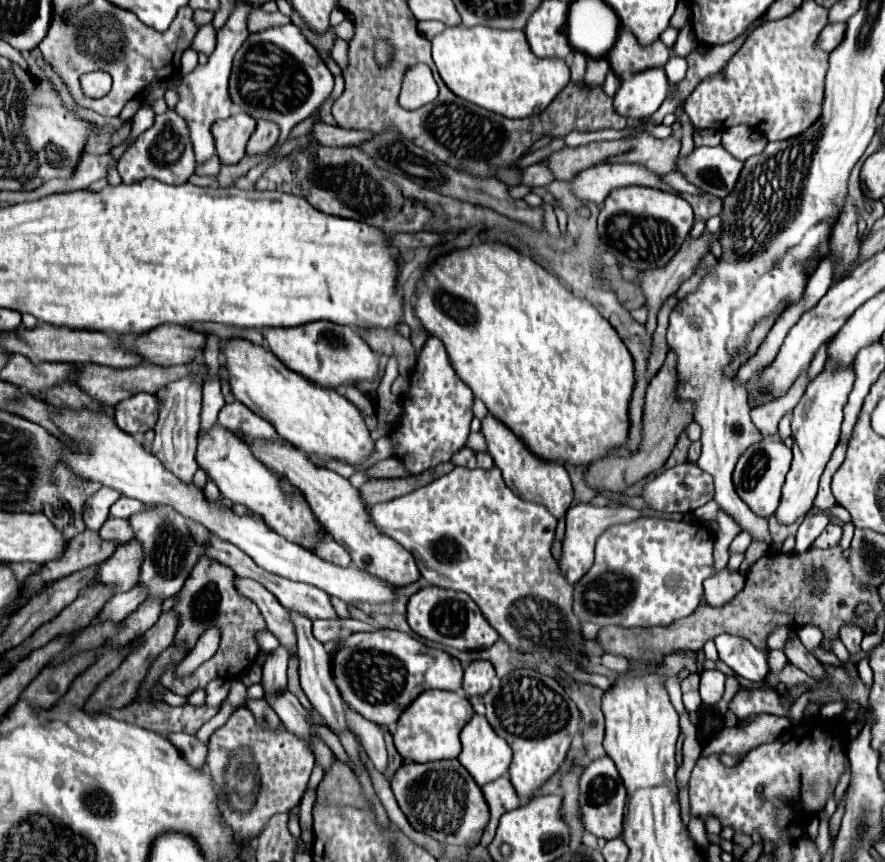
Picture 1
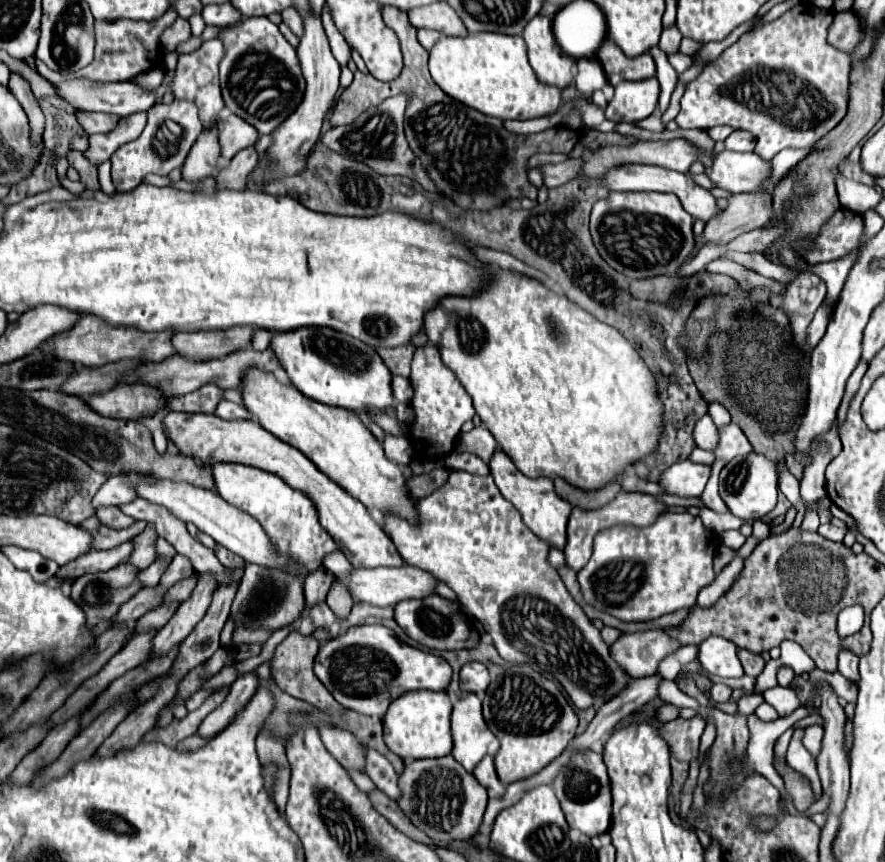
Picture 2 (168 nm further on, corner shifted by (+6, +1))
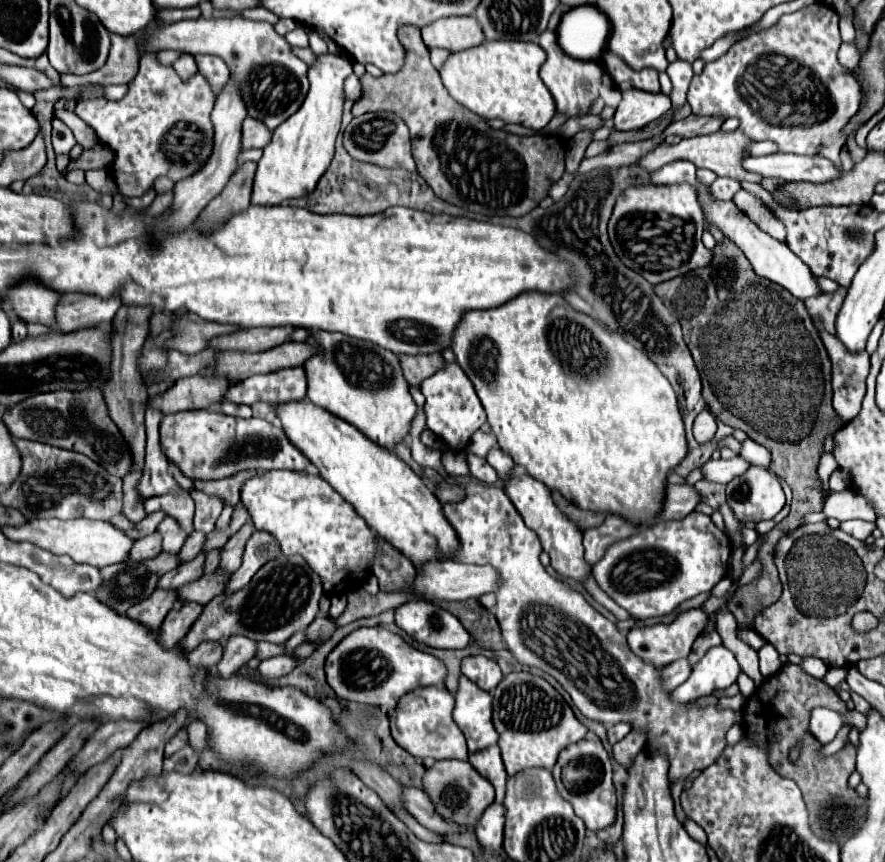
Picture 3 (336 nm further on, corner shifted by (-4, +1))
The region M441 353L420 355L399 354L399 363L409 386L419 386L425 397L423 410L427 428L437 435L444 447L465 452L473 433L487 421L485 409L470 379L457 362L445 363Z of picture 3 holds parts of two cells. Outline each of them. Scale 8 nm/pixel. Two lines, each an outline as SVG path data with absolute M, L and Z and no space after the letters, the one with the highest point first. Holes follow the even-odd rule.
M437 352L420 355L399 354L399 363L409 386L420 386L424 379L432 376L436 370L444 366L444 361L441 353Z
M457 362L445 363L436 373L424 379L419 388L425 397L423 410L427 428L437 435L446 449L465 452L473 433L487 421L485 409L466 373Z

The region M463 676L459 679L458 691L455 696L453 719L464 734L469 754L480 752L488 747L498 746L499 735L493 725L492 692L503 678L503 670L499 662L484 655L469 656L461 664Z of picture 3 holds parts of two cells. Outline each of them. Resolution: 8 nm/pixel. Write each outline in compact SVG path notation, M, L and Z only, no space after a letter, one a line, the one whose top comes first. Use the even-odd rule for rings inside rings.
M484 655L469 656L463 659L461 673L483 691L492 693L503 678L499 662Z
M465 676L459 679L453 719L464 734L469 754L498 746L499 735L493 725L493 696Z

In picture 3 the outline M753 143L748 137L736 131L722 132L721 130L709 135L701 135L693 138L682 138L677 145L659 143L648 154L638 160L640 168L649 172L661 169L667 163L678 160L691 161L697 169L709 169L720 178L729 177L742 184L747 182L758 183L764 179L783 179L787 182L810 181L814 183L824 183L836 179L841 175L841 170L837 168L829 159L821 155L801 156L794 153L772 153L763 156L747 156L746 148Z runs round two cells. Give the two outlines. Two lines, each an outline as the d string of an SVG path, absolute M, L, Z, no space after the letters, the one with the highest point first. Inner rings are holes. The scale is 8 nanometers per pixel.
M739 128L731 132L718 130L716 133L709 135L682 138L682 141L677 145L658 142L657 147L653 148L648 154L644 154L644 157L639 159L637 164L640 168L654 172L667 165L667 163L686 160L691 161L697 169L709 169L720 178L729 177L729 179L735 179L742 184L747 182L758 183L762 179L761 176L757 176L757 173L745 172L744 168L741 168L741 161L743 157L747 156L746 148L751 143L753 142L748 137L745 137Z
M772 153L763 156L745 156L741 161L745 172L757 173L764 179L783 179L787 182L810 181L824 183L841 175L829 159L821 155L801 156L794 153Z

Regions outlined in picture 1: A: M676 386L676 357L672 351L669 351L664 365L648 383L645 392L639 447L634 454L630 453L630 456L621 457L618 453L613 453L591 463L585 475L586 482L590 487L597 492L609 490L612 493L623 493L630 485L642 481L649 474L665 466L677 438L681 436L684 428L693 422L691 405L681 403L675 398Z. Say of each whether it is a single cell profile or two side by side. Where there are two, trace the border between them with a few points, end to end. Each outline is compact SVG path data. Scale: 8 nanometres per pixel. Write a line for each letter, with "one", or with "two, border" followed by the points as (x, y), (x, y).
A: one

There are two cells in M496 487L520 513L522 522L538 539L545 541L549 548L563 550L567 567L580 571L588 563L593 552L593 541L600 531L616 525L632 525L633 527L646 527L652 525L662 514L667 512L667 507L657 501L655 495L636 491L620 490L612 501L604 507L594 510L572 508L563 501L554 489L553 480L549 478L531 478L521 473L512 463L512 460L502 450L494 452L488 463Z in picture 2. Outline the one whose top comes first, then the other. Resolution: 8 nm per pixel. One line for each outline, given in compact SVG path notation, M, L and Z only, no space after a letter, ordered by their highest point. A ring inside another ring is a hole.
M502 450L494 452L488 464L496 487L501 495L516 507L526 528L538 539L545 541L549 548L564 550L567 544L567 525L573 508L557 495L553 480L527 477L515 467Z
M620 490L612 501L604 507L594 510L572 509L567 525L567 544L563 550L567 567L574 571L580 571L588 563L593 552L593 541L600 531L604 531L616 525L632 525L633 527L646 527L652 525L662 514L667 512L667 507L657 501L655 495L636 491Z

